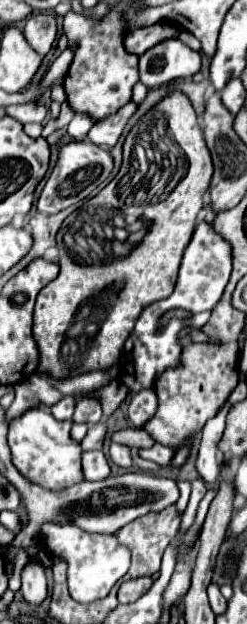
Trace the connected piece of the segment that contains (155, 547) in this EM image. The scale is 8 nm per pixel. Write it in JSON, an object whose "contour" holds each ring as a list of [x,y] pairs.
{"contour":[[[168,506],[166,510],[162,510],[158,514],[146,514],[142,518],[136,518],[134,522],[130,522],[122,530],[118,530],[116,538],[120,540],[120,544],[124,544],[126,548],[132,550],[132,566],[122,580],[132,580],[132,578],[140,578],[140,576],[154,576],[160,570],[162,554],[164,554],[166,546],[170,544],[170,540],[178,534],[180,518],[182,516],[176,512],[176,508]]]}

